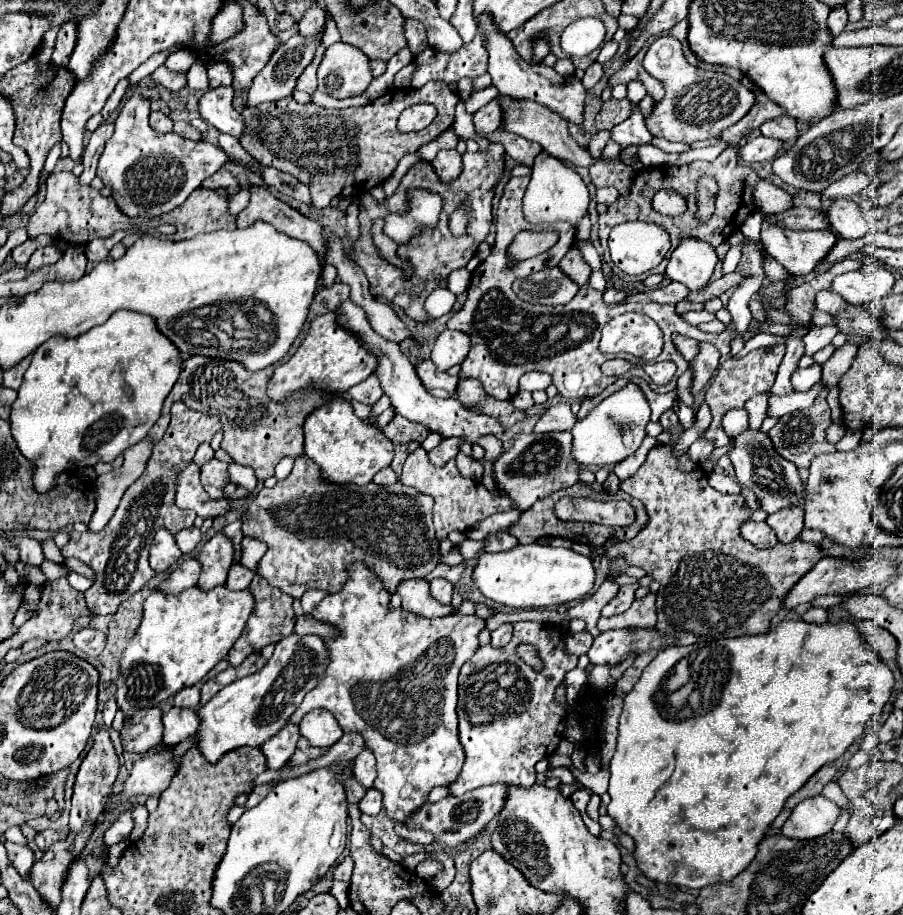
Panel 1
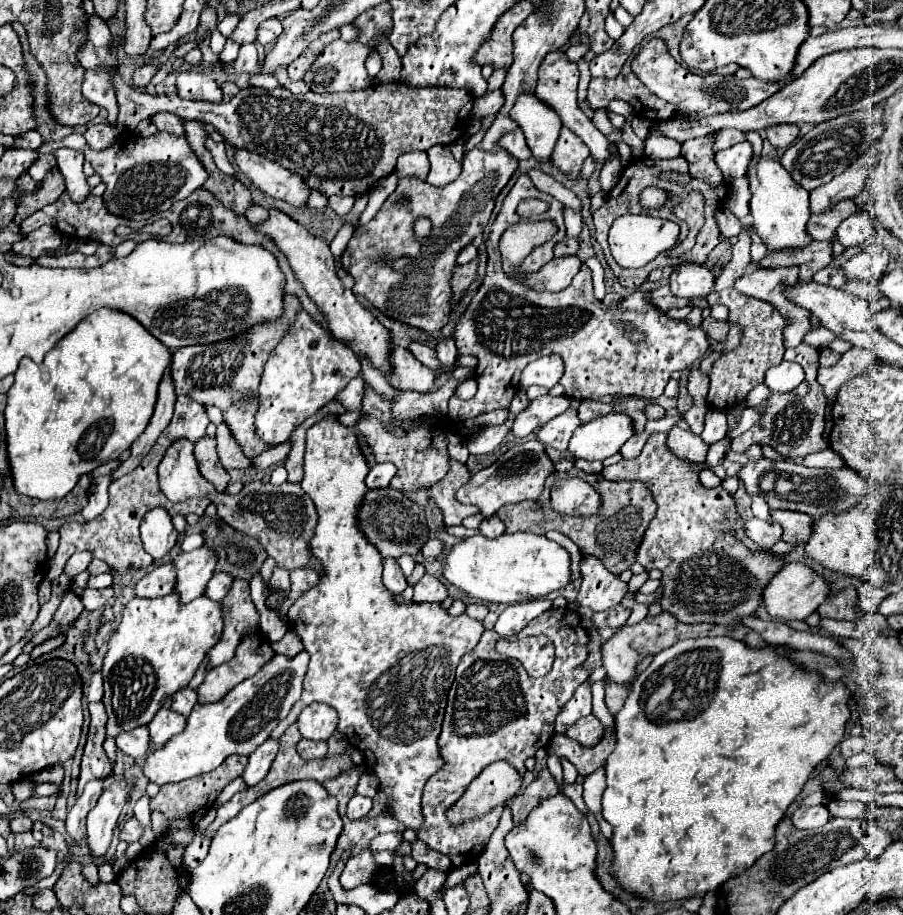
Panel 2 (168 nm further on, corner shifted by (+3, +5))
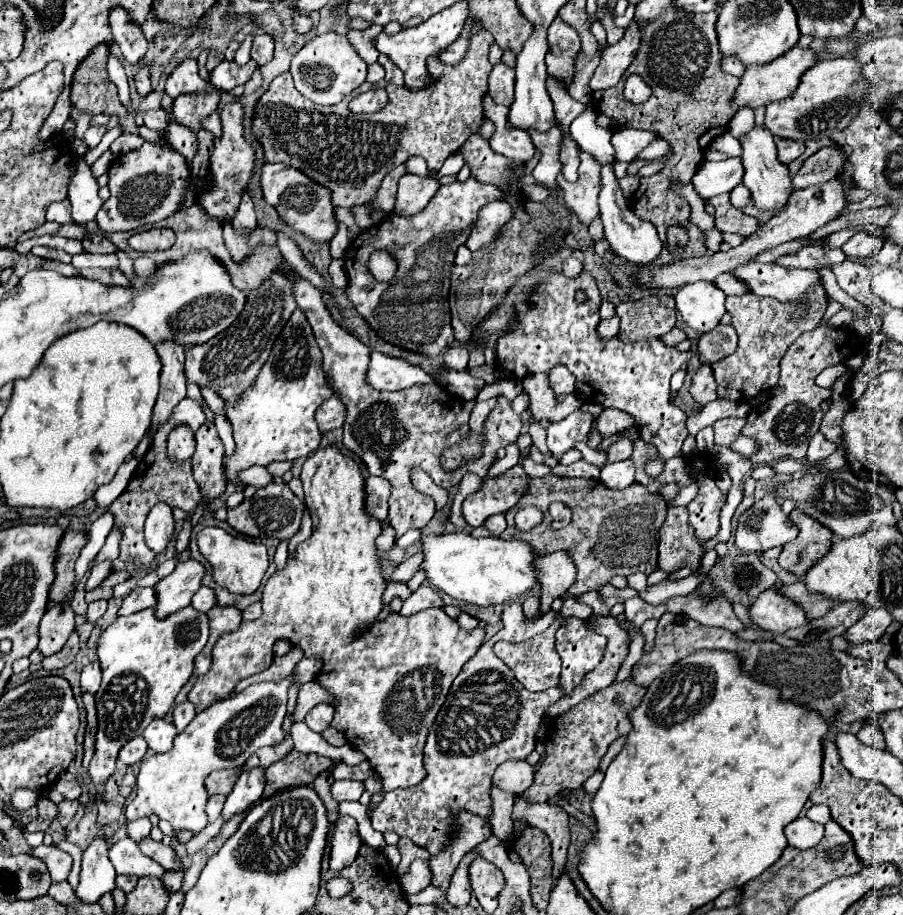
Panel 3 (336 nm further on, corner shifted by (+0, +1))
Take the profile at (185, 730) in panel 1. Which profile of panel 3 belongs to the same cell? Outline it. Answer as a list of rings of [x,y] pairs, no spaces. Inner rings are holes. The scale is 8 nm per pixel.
[[[154,719],[142,733],[154,753],[166,753],[176,737],[176,727],[166,719]]]

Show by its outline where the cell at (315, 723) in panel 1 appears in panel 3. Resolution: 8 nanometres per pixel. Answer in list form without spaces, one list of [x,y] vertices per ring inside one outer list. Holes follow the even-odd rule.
[[[320,703],[320,705],[312,707],[312,709],[306,713],[306,719],[304,719],[304,721],[306,721],[306,725],[308,725],[312,731],[320,733],[320,731],[324,731],[324,729],[330,727],[332,715],[334,715],[334,707],[332,707],[332,705],[326,705],[326,703]]]

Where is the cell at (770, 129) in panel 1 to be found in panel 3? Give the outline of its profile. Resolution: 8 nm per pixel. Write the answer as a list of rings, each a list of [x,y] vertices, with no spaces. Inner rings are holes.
[[[776,139],[776,147],[778,147],[778,161],[784,165],[792,163],[796,157],[804,153],[804,143],[792,139]]]

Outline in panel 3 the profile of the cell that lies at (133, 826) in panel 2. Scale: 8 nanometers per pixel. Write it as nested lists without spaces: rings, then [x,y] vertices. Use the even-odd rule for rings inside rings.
[[[144,839],[140,843],[140,851],[148,857],[152,857],[156,863],[160,863],[166,871],[182,871],[184,869],[184,863],[176,859],[176,853],[166,847],[164,843],[158,843],[158,841],[152,841],[152,839]]]

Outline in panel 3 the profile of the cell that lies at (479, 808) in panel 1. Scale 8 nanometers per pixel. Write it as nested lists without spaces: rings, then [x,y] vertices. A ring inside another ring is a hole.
[[[504,761],[496,769],[492,783],[504,791],[520,795],[534,783],[534,767],[528,761]]]

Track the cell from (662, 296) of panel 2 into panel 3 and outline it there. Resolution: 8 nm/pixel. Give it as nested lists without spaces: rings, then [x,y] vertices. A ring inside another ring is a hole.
[[[646,295],[636,301],[624,301],[616,307],[616,315],[620,317],[620,333],[618,337],[624,343],[644,341],[650,335],[662,337],[676,323],[676,307],[674,297],[670,295]]]

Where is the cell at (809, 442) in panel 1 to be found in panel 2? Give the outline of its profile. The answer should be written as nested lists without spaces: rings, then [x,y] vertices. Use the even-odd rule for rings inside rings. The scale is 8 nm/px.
[[[797,345],[793,349],[785,351],[785,361],[797,361],[801,363],[801,367],[805,369],[805,381],[809,383],[809,395],[807,397],[795,397],[795,395],[773,395],[767,401],[761,403],[763,419],[759,425],[751,427],[749,431],[745,431],[741,437],[735,437],[731,441],[733,451],[737,453],[745,453],[745,449],[751,443],[767,443],[771,445],[779,455],[783,455],[785,459],[805,459],[811,453],[829,449],[829,441],[823,437],[823,427],[825,427],[825,395],[823,395],[823,387],[817,383],[817,369],[819,369],[819,351],[809,347],[809,345]]]

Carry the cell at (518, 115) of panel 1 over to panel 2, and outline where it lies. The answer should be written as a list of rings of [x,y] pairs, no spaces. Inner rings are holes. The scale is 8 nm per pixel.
[[[561,127],[559,141],[553,151],[553,163],[559,167],[559,171],[571,175],[573,179],[579,177],[583,159],[589,155],[587,145],[581,141],[579,135],[575,135],[571,129]]]

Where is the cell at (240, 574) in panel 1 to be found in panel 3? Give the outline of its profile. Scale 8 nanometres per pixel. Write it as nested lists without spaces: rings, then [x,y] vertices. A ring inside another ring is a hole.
[[[200,587],[198,593],[192,597],[190,605],[200,613],[208,613],[216,605],[216,595],[212,595],[212,591],[208,587]]]

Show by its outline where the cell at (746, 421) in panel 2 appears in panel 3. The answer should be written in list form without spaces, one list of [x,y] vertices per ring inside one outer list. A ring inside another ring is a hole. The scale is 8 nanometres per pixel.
[[[720,419],[712,425],[714,429],[714,443],[730,447],[730,443],[740,435],[744,427],[744,419]]]

